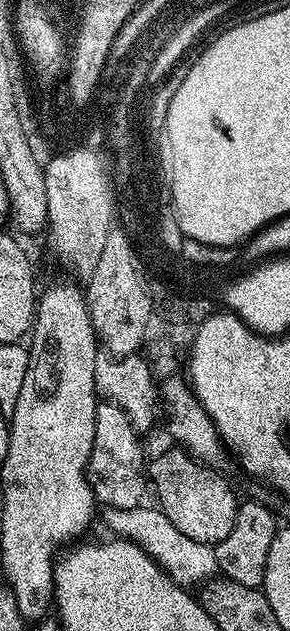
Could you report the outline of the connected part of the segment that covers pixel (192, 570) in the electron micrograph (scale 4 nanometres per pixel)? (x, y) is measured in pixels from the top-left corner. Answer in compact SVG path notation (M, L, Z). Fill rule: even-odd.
M140 506L137 508L130 508L129 510L117 510L116 508L103 508L101 512L101 520L103 516L103 524L108 528L110 535L115 538L122 538L125 540L132 540L134 544L140 544L143 549L149 553L155 561L167 571L167 575L178 584L184 586L202 586L212 579L219 572L217 566L217 558L215 557L214 547L205 542L193 542L193 538L187 537L186 534L181 534L181 530L177 530L177 526L173 526L173 522L169 522L169 518L165 518L158 506Z

